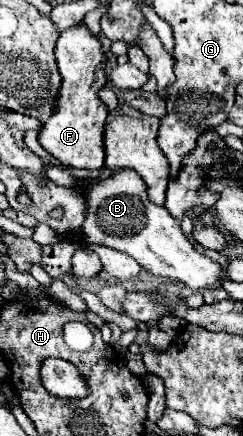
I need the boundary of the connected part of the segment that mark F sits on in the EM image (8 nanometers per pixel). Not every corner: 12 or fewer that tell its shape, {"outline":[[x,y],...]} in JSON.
{"outline":[[84,23],[62,31],[60,101],[38,141],[104,167],[106,55]]}

